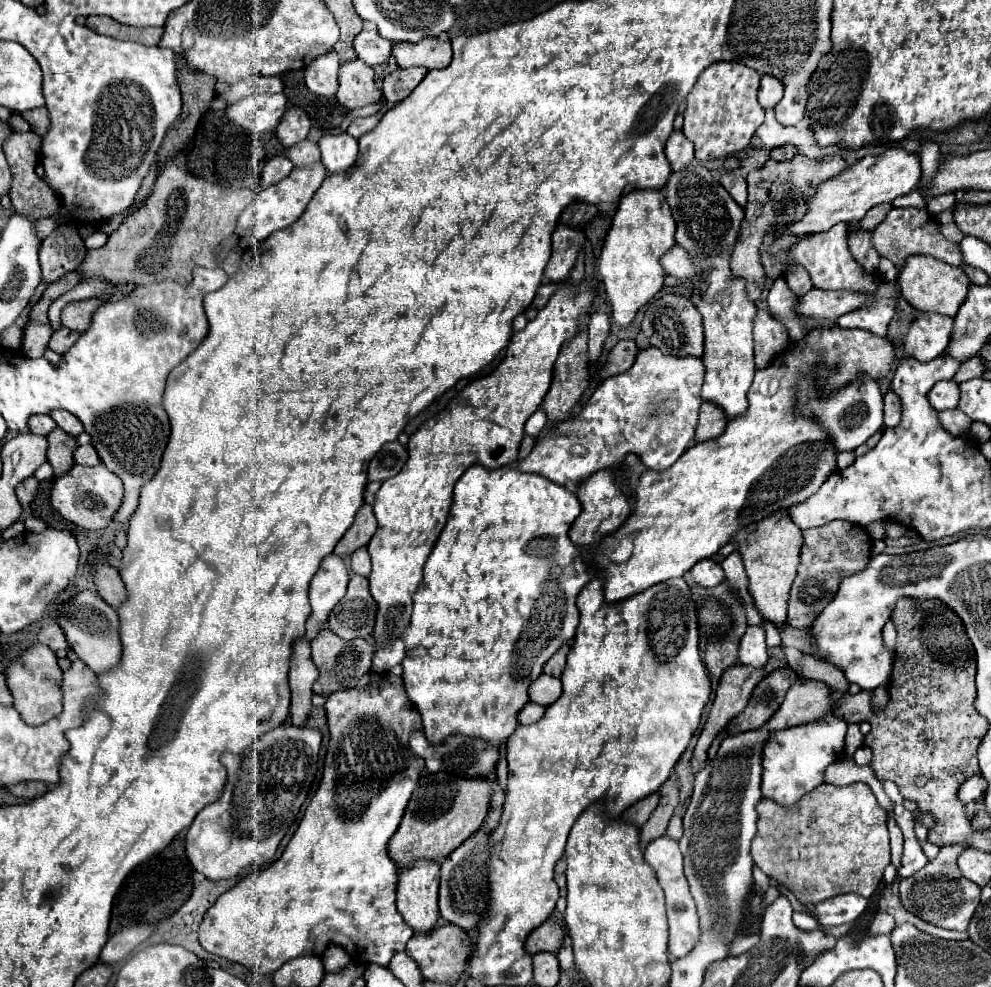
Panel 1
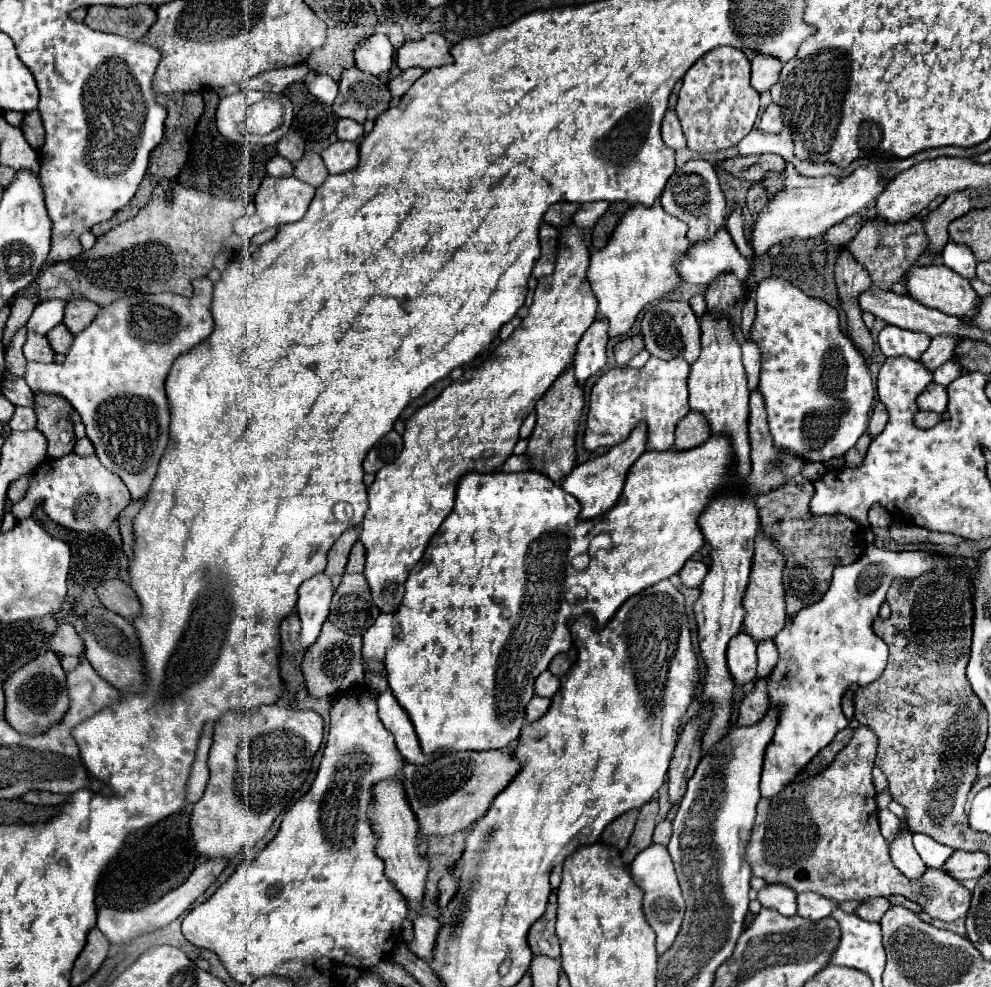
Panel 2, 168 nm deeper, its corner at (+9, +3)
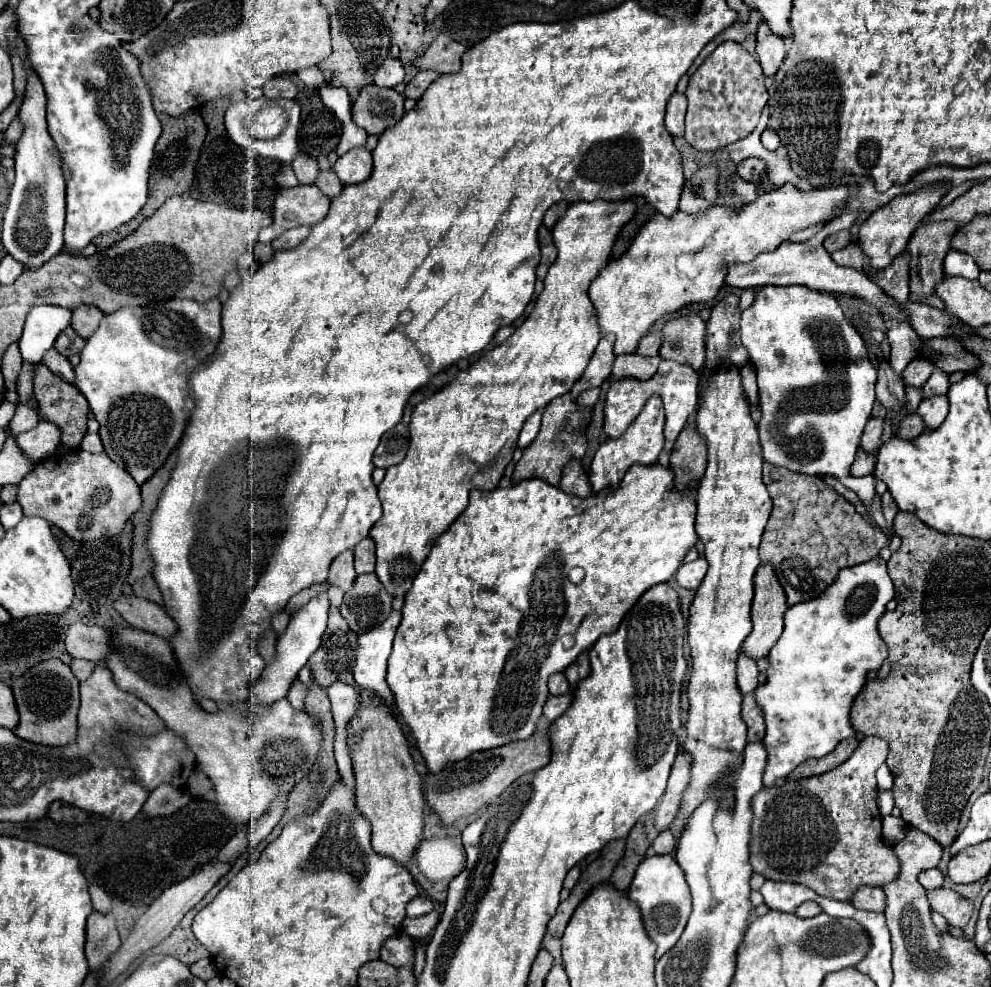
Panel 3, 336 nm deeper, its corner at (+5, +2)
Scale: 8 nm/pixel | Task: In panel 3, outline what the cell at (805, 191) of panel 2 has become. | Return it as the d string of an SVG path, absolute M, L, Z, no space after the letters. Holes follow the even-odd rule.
M790 184L782 186L780 190L762 194L756 202L732 208L732 206L720 206L714 204L702 212L688 214L680 212L674 218L664 218L662 214L656 214L650 218L638 236L634 238L632 246L624 256L618 260L612 260L602 272L600 278L596 278L590 284L590 300L596 310L598 326L604 334L614 334L616 344L614 344L614 354L634 354L638 348L638 342L654 322L658 322L662 316L672 314L688 304L706 304L714 300L720 292L720 288L726 282L728 266L736 262L750 262L762 252L772 252L780 242L788 240L792 232L804 230L808 226L820 224L820 222L830 222L836 212L844 206L844 200L852 196L858 188L856 186L832 186L832 188L822 188L822 190L810 190L802 192Z

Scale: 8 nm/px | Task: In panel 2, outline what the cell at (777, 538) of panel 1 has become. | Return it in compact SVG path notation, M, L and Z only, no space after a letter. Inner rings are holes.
M760 529L756 535L756 545L754 545L754 557L752 557L752 571L750 571L750 581L744 593L744 631L750 633L756 641L762 641L766 637L776 637L782 627L786 625L786 611L784 611L784 587L782 587L782 571L786 565L784 553L776 547L772 537L764 535Z

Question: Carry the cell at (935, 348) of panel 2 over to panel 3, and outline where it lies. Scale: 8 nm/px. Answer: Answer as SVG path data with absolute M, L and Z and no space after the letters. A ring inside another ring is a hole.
M914 358L906 370L902 372L902 380L904 380L904 386L914 386L914 388L920 388L926 384L926 380L930 378L934 366L932 362L920 362L920 358Z

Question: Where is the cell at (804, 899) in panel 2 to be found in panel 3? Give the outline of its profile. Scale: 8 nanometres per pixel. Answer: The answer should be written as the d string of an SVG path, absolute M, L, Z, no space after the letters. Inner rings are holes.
M804 902L794 910L794 914L798 918L812 918L812 916L818 916L820 912L822 910L820 910L820 906L816 906L816 902Z

